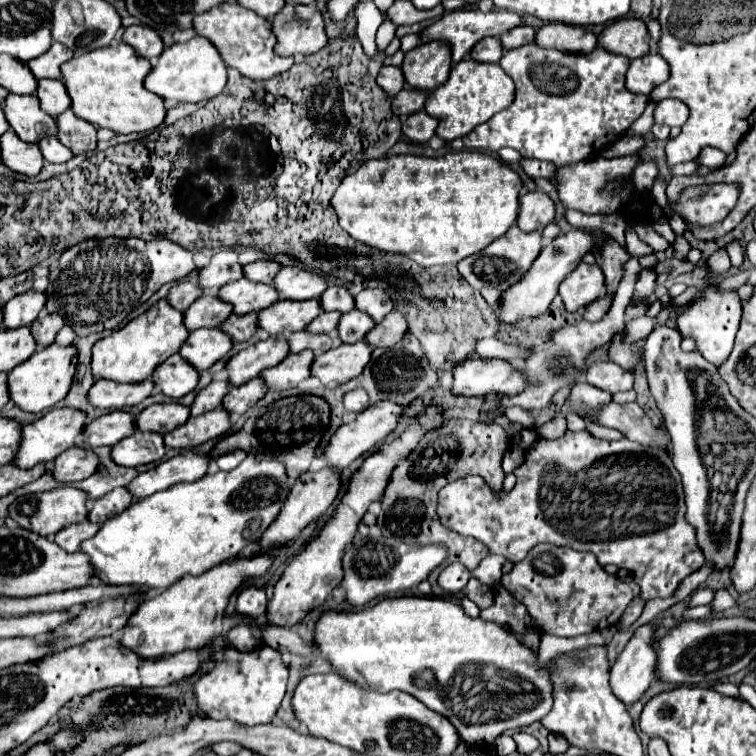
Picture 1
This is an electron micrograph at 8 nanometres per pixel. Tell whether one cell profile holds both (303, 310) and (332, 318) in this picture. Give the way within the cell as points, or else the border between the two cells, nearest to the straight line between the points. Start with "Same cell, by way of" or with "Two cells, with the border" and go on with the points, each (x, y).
Two cells, with the border (306, 330), (307, 326), (316, 317), (319, 317), (320, 313), (323, 312)

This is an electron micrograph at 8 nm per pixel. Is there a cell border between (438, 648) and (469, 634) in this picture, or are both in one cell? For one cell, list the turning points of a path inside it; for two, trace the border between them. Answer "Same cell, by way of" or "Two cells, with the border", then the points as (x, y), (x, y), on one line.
Same cell, by way of (454, 644)

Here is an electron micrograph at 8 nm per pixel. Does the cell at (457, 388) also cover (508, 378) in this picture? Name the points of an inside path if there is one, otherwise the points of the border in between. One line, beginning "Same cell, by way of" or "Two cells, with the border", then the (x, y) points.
Same cell, by way of (482, 379)

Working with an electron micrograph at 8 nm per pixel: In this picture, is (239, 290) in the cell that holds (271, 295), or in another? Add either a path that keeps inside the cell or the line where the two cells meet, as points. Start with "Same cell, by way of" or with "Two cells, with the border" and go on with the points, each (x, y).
Same cell, by way of (254, 292)

